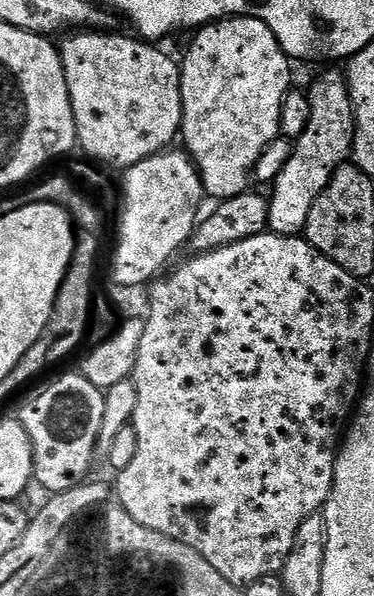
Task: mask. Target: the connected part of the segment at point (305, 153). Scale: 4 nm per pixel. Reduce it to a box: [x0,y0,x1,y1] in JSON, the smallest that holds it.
[268,70,354,236]

